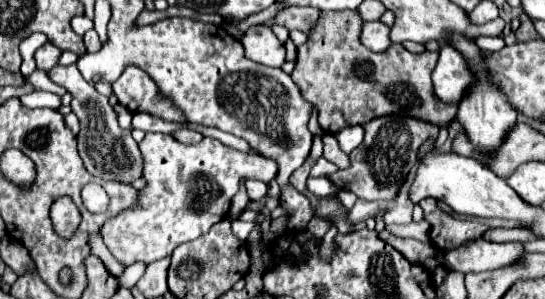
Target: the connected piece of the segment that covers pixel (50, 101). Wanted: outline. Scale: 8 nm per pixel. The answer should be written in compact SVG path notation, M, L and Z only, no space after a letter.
M31 92L31 94L25 94L19 98L23 106L27 108L59 108L61 102L59 102L59 96L57 94L51 94L51 92Z

